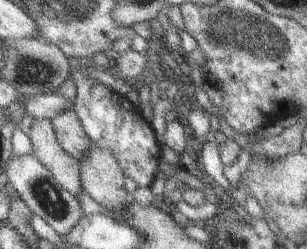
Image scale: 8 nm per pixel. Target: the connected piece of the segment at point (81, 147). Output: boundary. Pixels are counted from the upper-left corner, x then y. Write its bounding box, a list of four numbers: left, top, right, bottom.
[49,107,92,161]

